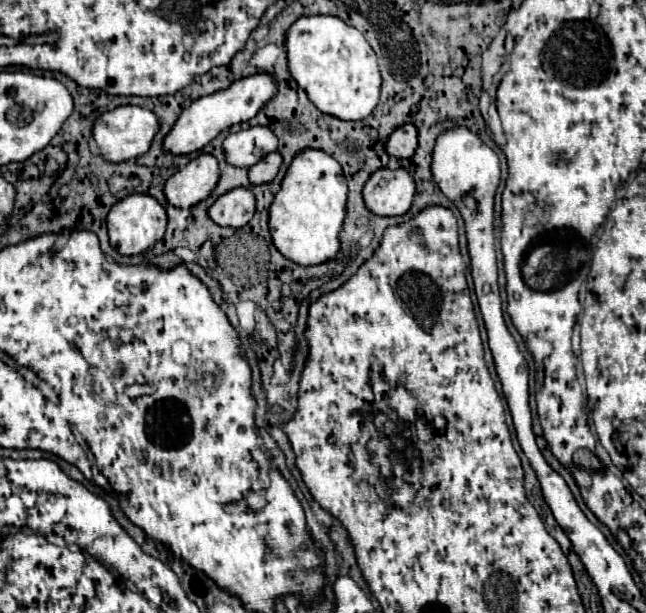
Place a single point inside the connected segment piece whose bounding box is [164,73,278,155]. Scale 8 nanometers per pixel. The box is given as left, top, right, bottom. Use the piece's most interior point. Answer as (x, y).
(201, 122)

